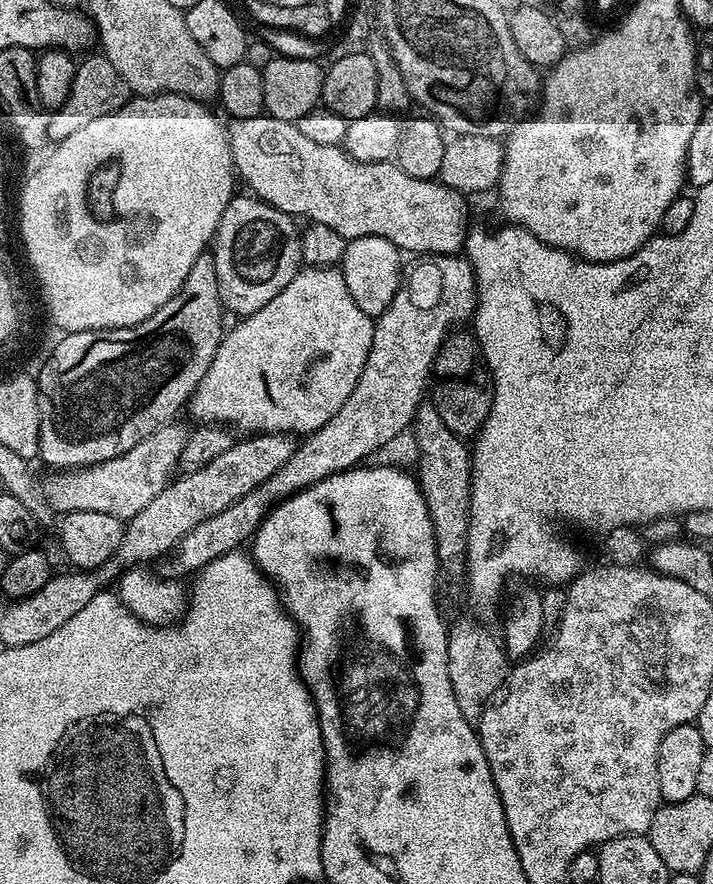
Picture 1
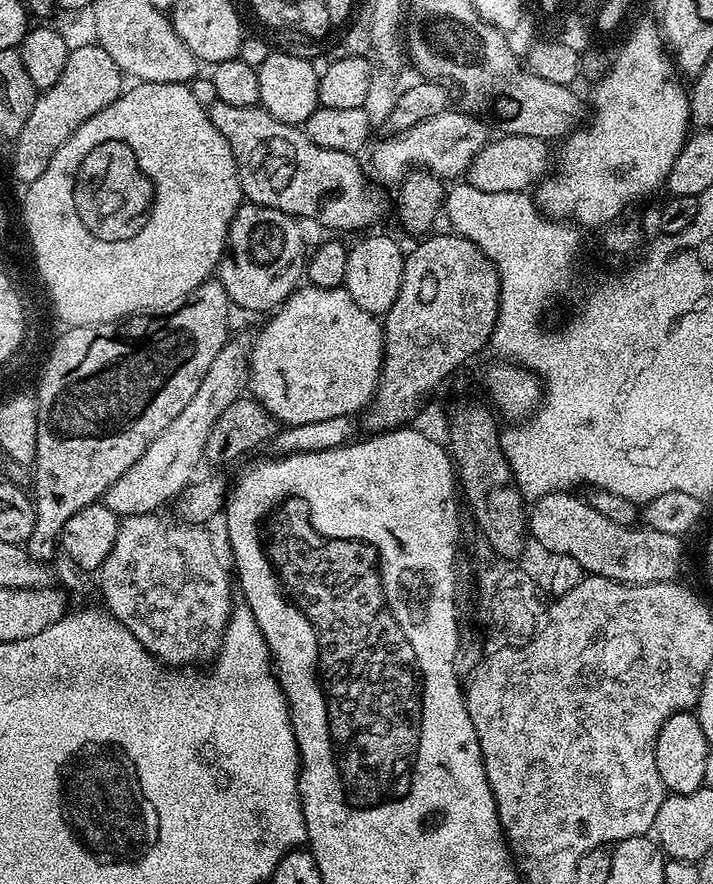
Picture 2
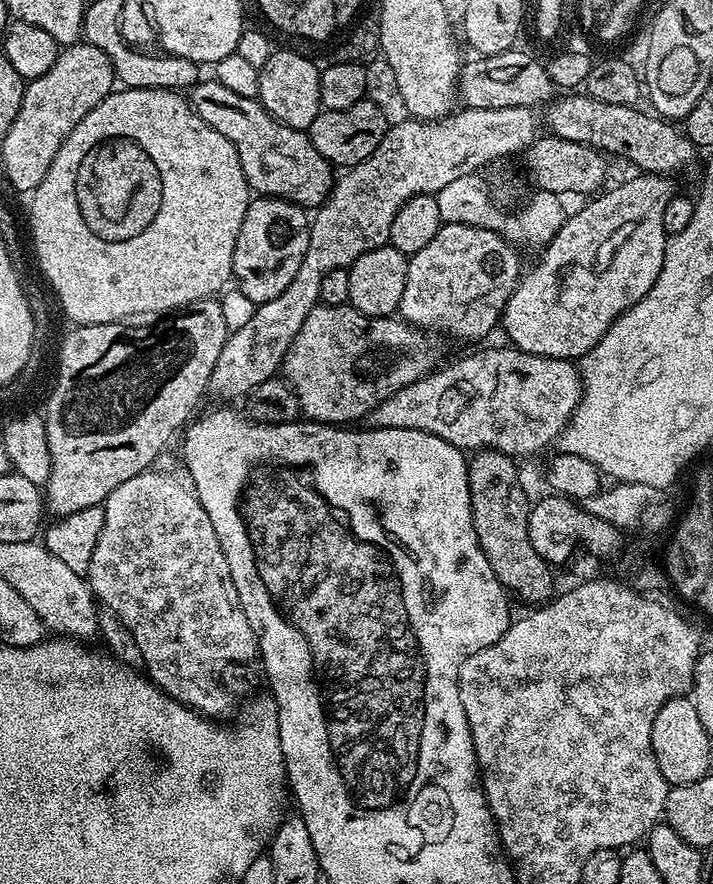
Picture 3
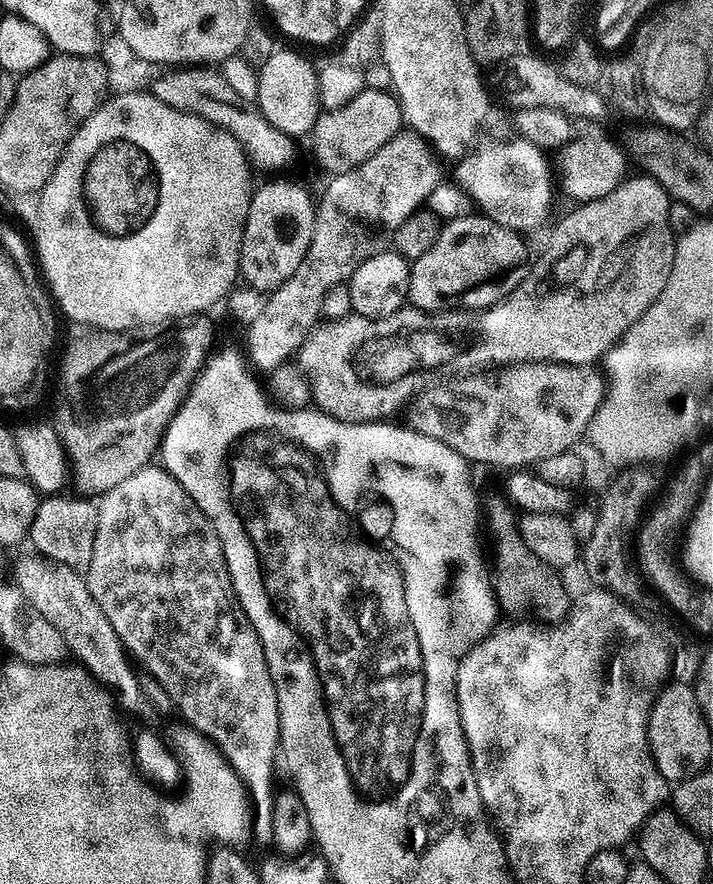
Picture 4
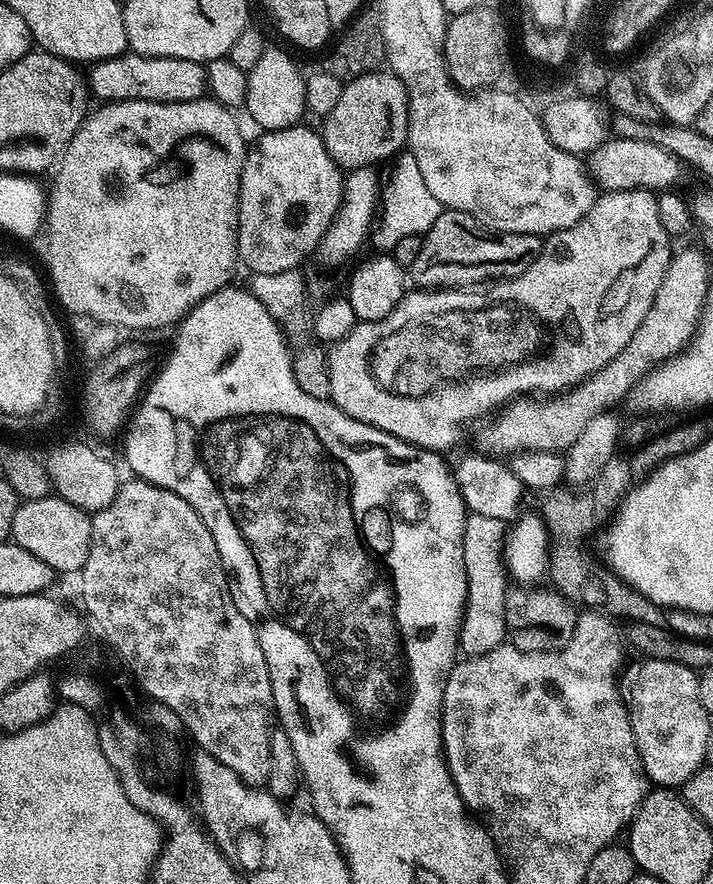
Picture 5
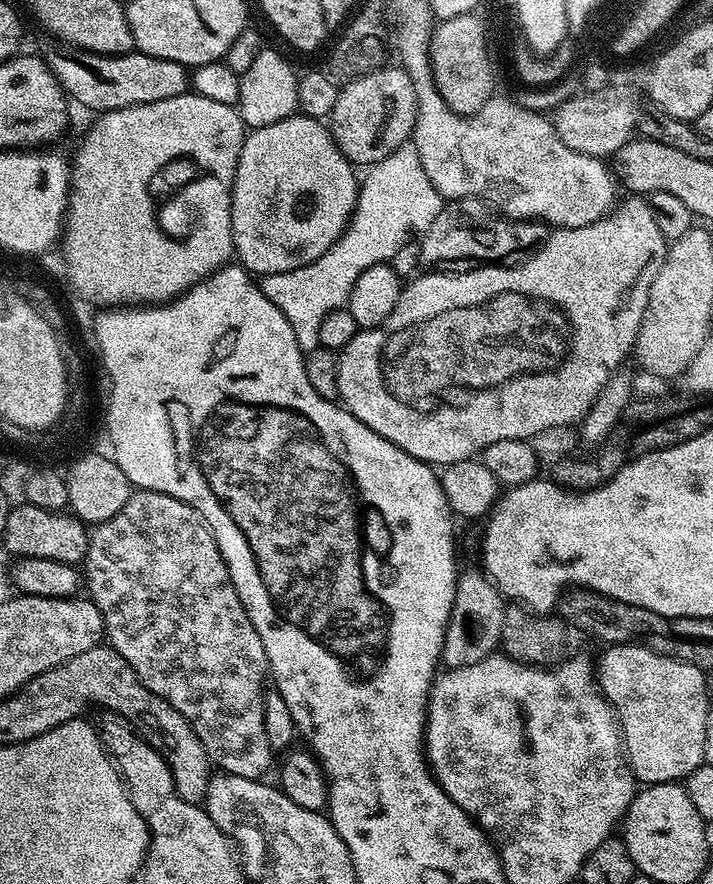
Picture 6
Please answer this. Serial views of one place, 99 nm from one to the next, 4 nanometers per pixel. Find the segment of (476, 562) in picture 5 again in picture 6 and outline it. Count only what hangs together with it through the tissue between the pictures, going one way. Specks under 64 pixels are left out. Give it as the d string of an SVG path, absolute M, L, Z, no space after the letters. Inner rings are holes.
M479 567L468 568L456 577L456 597L446 626L440 651L440 662L445 669L474 666L482 658L493 655L501 647L504 635L505 597Z

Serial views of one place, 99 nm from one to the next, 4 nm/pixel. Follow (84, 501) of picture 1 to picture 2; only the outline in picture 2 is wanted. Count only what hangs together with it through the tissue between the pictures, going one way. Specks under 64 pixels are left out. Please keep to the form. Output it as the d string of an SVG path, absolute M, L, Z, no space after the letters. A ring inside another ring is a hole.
M244 338L229 339L222 350L218 350L218 358L214 358L214 363L210 365L210 370L206 370L206 378L202 378L202 386L198 386L198 394L190 398L190 403L150 446L110 486L104 493L102 502L111 512L121 518L126 516L137 516L146 512L156 512L167 500L175 501L183 493L189 484L197 479L196 467L204 460L204 447L206 438L210 438L210 430L214 430L214 422L222 415L222 410L230 406L245 391L246 388L246 361L250 351L249 341Z

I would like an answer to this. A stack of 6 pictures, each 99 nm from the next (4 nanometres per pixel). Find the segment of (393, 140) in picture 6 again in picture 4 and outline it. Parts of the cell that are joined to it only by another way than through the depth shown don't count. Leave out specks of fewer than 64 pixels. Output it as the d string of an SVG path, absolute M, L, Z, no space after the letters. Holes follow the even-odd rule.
M365 86L346 106L338 106L338 110L321 111L314 122L310 133L312 152L316 160L328 171L328 174L354 170L354 166L362 166L366 158L371 158L390 138L401 132L404 116L400 113L400 102L391 91L383 92L380 88Z

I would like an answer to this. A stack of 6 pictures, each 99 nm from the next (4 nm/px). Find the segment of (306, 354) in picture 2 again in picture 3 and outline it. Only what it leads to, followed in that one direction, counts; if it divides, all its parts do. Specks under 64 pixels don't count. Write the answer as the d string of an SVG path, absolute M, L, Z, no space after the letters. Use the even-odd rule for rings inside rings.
M321 304L310 310L306 322L288 348L282 365L283 379L294 390L301 413L317 424L348 426L351 420L363 421L378 402L386 402L394 390L410 386L437 367L440 352L432 345L427 331L392 316L364 316L348 304Z

